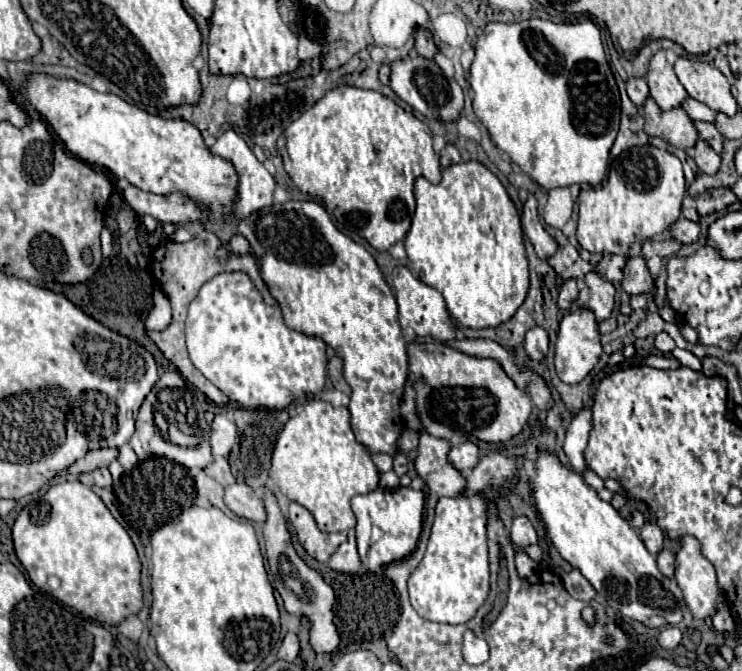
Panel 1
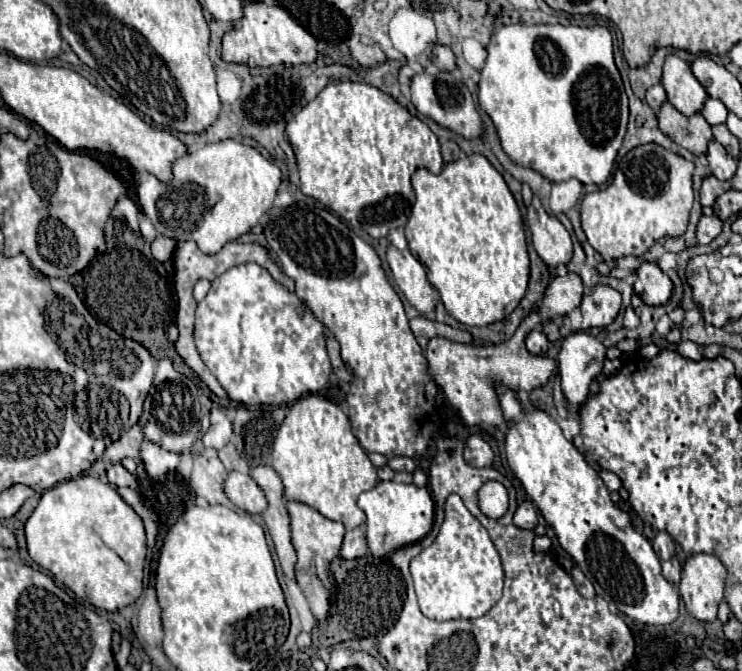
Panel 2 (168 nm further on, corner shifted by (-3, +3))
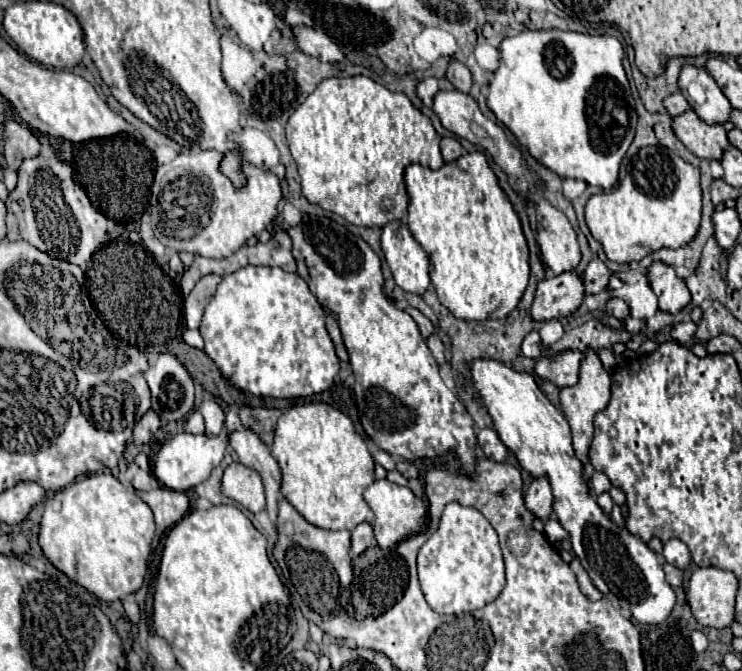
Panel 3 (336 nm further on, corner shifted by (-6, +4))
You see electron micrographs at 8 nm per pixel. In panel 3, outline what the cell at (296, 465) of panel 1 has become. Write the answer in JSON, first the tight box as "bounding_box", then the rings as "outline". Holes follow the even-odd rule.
{"bounding_box":[270,402,374,530],"outline":[[[322,402],[292,406],[278,418],[270,450],[282,472],[280,492],[310,524],[326,530],[354,530],[362,522],[374,522],[374,514],[362,498],[362,492],[374,482],[374,460],[346,414]]]}

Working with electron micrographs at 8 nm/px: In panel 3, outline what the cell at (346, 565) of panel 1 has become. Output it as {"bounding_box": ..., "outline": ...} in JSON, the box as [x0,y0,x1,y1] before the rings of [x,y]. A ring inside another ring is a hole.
{"bounding_box":[352,522,376,556],"outline":[[[362,522],[358,524],[354,530],[352,530],[352,554],[354,556],[360,556],[366,548],[370,546],[376,546],[376,540],[374,540],[374,532],[372,532],[372,524],[368,522]]]}

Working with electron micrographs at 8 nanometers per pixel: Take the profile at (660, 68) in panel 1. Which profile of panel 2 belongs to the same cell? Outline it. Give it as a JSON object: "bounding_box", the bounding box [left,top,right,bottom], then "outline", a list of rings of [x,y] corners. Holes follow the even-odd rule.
{"bounding_box":[661,55,707,115],"outline":[[[675,55],[665,57],[661,85],[667,91],[667,101],[683,115],[697,113],[707,99],[705,87],[693,77],[689,63],[681,61]]]}

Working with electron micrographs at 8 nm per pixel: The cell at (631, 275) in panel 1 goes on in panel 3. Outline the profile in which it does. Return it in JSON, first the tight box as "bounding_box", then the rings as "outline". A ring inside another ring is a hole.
{"bounding_box":[648,262,690,314],"outline":[[[654,262],[648,272],[650,286],[658,296],[660,310],[676,314],[690,304],[690,290],[682,278],[676,276],[674,268],[664,262]]]}

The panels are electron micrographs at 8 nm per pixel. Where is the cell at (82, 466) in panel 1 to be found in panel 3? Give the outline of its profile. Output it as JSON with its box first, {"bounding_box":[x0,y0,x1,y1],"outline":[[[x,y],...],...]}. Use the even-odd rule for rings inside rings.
{"bounding_box":[134,410,160,444],"outline":[[[148,410],[142,420],[136,424],[134,428],[134,442],[136,444],[144,444],[144,442],[150,442],[156,434],[156,430],[160,428],[160,416],[154,412],[154,410]]]}

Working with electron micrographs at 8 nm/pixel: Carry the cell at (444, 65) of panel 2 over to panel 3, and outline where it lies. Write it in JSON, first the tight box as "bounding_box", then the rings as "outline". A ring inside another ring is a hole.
{"bounding_box":[446,60,472,94],"outline":[[[450,60],[446,78],[456,86],[456,90],[460,90],[460,92],[464,92],[464,94],[470,94],[470,88],[472,88],[472,74],[470,74],[470,70],[468,70],[462,62]]]}

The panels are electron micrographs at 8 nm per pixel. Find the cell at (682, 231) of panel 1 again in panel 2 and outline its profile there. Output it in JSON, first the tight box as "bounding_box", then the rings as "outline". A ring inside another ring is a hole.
{"bounding_box":[697,215,723,245],"outline":[[[703,215],[697,223],[697,243],[701,243],[701,245],[711,243],[721,233],[721,227],[723,227],[723,223],[717,215],[711,215],[711,217]]]}

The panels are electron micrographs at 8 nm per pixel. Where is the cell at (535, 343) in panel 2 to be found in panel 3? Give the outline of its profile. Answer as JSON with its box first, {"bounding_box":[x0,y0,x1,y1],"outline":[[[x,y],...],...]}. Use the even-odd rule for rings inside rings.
{"bounding_box":[520,330,542,358],"outline":[[[532,330],[532,332],[528,332],[528,334],[524,336],[522,346],[520,346],[520,352],[522,352],[522,356],[526,356],[526,358],[538,358],[538,356],[540,356],[542,348],[540,348],[540,336],[538,336],[536,330]]]}

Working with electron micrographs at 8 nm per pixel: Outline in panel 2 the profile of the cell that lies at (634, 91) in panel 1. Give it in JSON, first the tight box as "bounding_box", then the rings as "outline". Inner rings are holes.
{"bounding_box":[645,85,667,111],"outline":[[[653,85],[651,89],[647,89],[647,93],[645,93],[645,103],[647,103],[653,111],[659,111],[659,107],[661,107],[663,101],[667,101],[667,93],[665,93],[665,89],[663,89],[661,85]]]}

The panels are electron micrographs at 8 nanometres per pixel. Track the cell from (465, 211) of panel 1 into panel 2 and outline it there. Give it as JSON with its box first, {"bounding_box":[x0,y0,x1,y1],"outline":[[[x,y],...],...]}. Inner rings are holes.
{"bounding_box":[405,153,529,327],"outline":[[[473,153],[469,157],[463,157],[463,159],[457,159],[457,161],[447,163],[439,175],[433,175],[427,169],[417,169],[413,173],[413,177],[411,177],[411,183],[413,183],[417,201],[413,205],[413,211],[411,211],[409,221],[405,225],[405,237],[409,241],[411,253],[425,265],[427,279],[439,291],[439,297],[441,297],[447,313],[451,317],[455,317],[457,321],[461,321],[465,325],[475,325],[475,327],[485,327],[489,323],[495,323],[495,321],[505,319],[519,305],[519,301],[523,299],[523,295],[527,291],[527,281],[529,281],[529,255],[527,255],[527,241],[525,241],[525,229],[523,229],[521,211],[519,211],[519,207],[517,207],[517,203],[515,203],[515,199],[513,199],[513,195],[511,195],[505,179],[501,177],[501,173],[483,155]]]}

